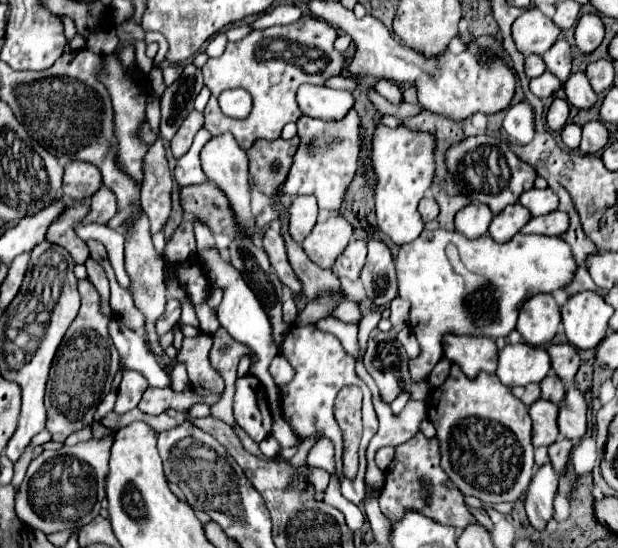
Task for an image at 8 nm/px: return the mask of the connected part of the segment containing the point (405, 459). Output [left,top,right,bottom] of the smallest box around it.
[380,432,472,530]

